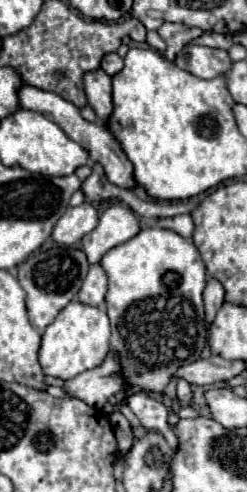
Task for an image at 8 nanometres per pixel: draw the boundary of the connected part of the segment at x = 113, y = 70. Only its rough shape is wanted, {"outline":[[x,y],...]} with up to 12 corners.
{"outline":[[110,52],[102,58],[102,68],[114,76],[122,70],[124,60]]}

